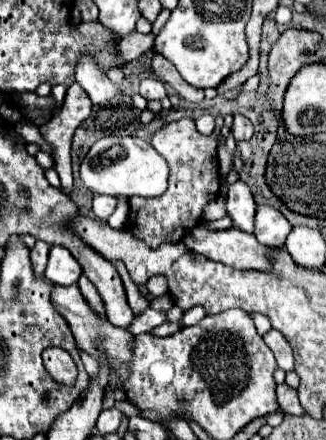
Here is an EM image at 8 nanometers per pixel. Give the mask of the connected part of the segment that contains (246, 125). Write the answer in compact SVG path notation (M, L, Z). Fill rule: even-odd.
M235 113L233 115L235 121L233 121L233 127L231 127L231 133L237 141L245 141L245 139L251 139L253 137L253 123L245 117L245 115L239 115Z

